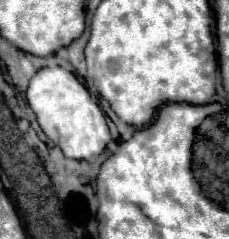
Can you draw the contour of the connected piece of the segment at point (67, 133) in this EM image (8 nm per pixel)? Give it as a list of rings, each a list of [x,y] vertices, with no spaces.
[[[60,66],[38,70],[30,80],[26,96],[44,134],[56,142],[68,158],[90,160],[92,156],[104,152],[106,144],[110,142],[106,116],[100,110],[98,100],[90,96],[90,92],[76,80],[72,72]]]

